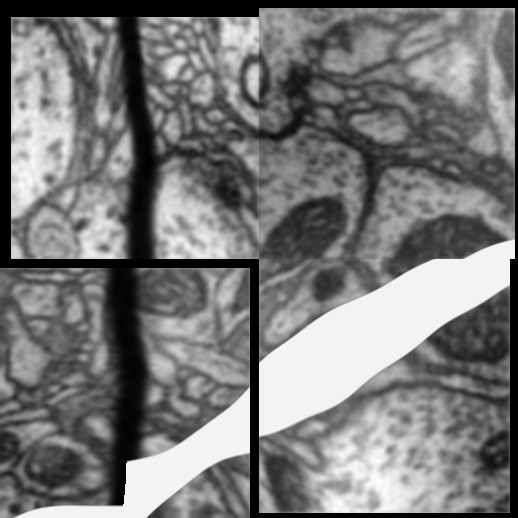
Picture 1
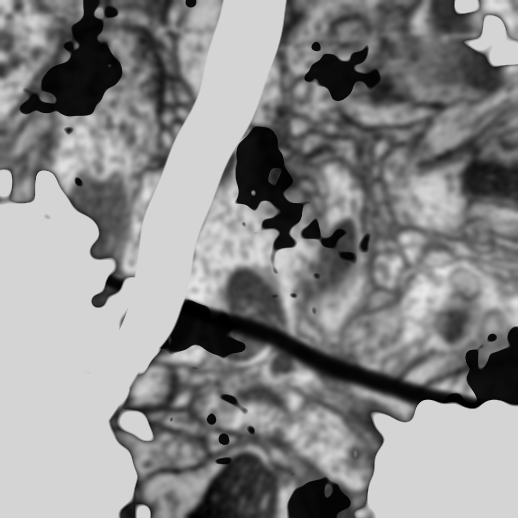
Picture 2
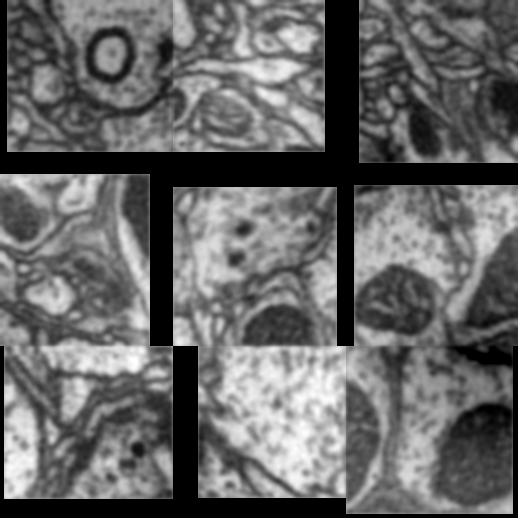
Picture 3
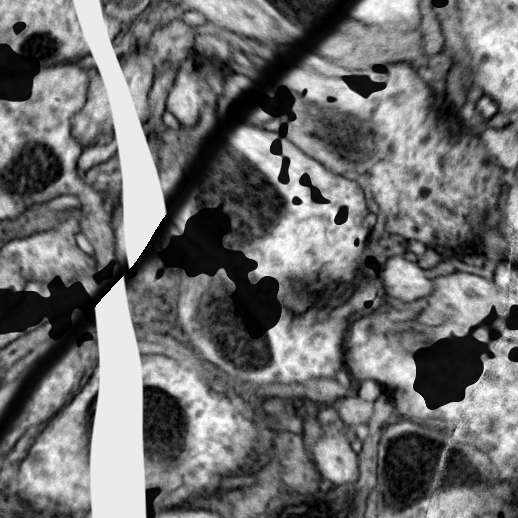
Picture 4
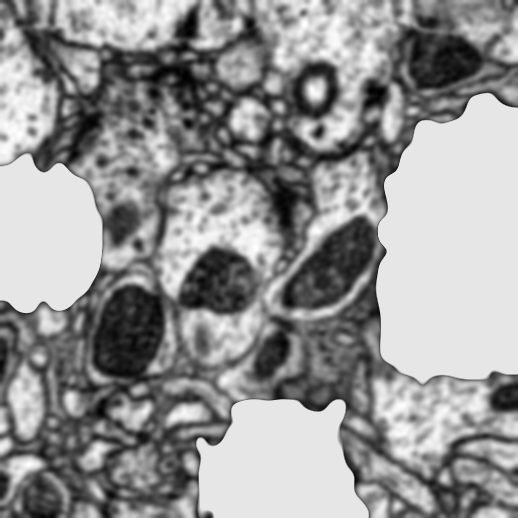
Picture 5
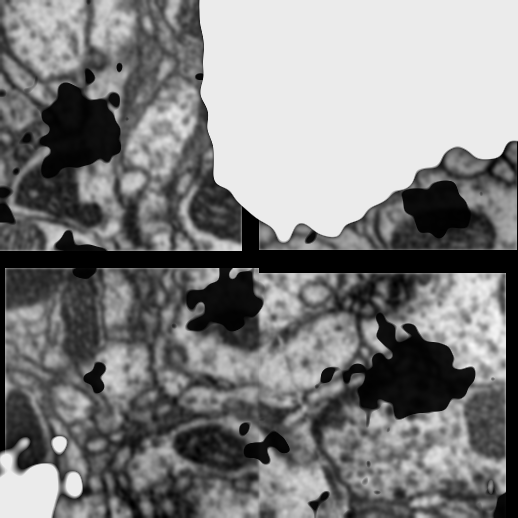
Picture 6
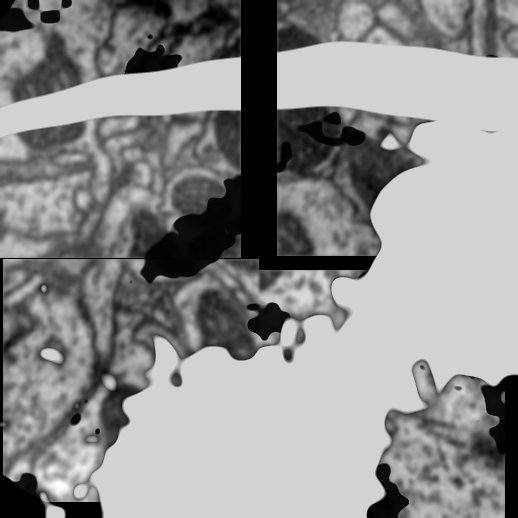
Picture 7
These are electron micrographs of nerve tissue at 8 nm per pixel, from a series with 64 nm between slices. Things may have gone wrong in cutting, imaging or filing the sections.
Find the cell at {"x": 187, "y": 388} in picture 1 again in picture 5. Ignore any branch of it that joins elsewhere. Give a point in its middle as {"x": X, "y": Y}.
{"x": 280, "y": 355}

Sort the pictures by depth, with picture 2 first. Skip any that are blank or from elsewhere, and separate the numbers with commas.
2, 6, 7, 4, 5, 3, 1

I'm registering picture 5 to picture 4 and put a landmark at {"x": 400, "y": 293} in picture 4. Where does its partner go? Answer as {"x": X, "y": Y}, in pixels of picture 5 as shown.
{"x": 268, "y": 121}

